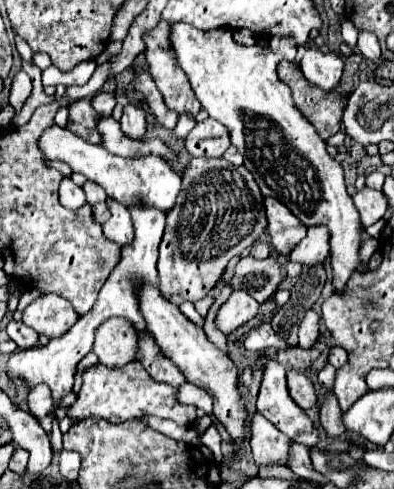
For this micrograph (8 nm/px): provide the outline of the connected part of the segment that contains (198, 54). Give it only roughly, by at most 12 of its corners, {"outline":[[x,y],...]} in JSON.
{"outline":[[170,24],[202,108],[262,194],[328,226],[334,288],[360,266],[342,166],[276,74],[296,58]]}

